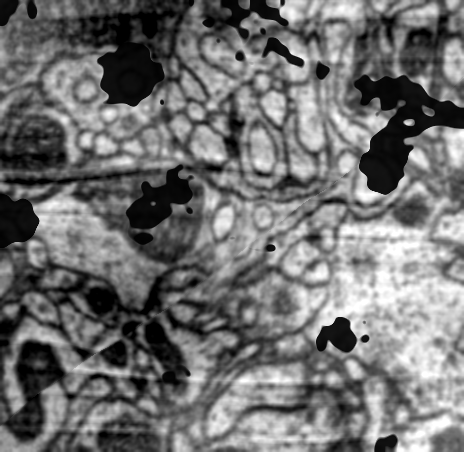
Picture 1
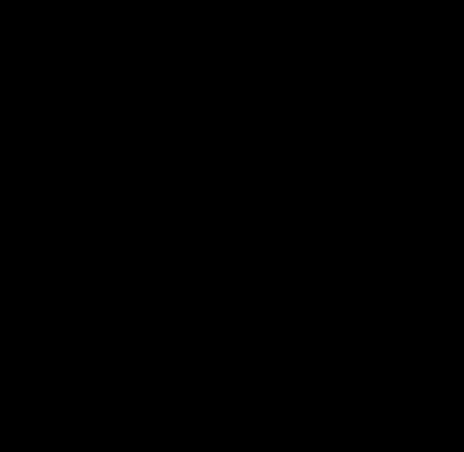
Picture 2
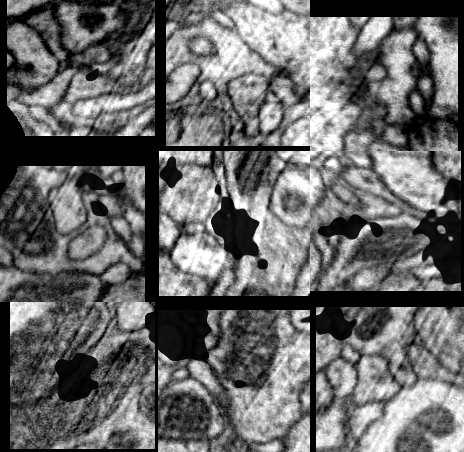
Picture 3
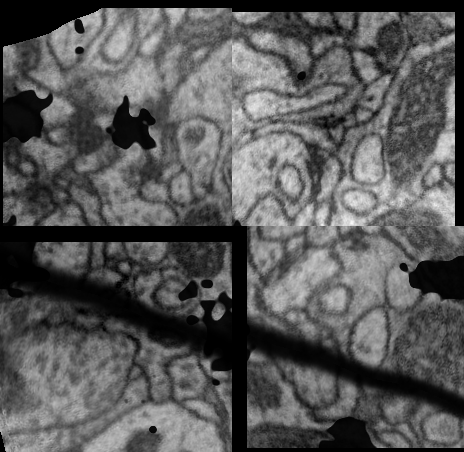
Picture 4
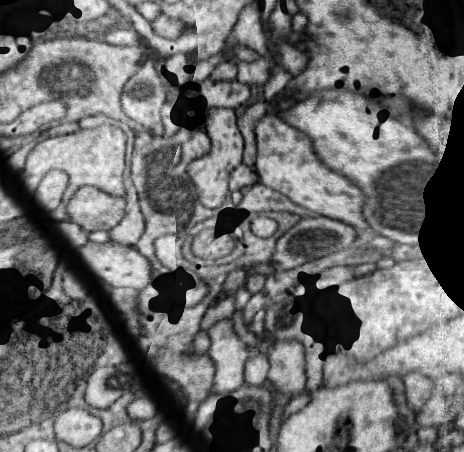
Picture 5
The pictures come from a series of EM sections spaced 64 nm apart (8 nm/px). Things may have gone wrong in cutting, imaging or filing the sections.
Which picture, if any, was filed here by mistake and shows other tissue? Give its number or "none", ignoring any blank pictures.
none

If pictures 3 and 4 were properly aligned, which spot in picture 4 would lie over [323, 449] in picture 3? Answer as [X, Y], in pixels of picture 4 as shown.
[270, 420]

